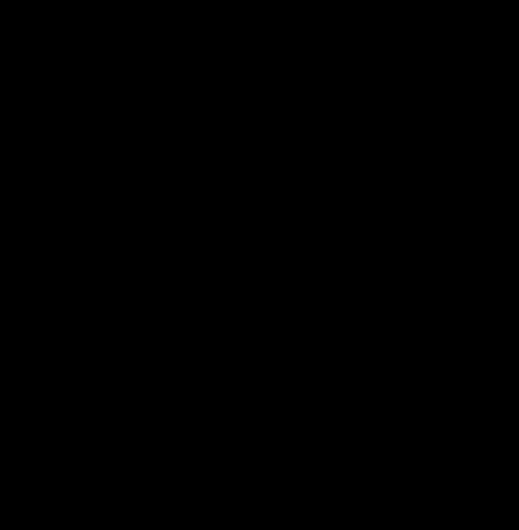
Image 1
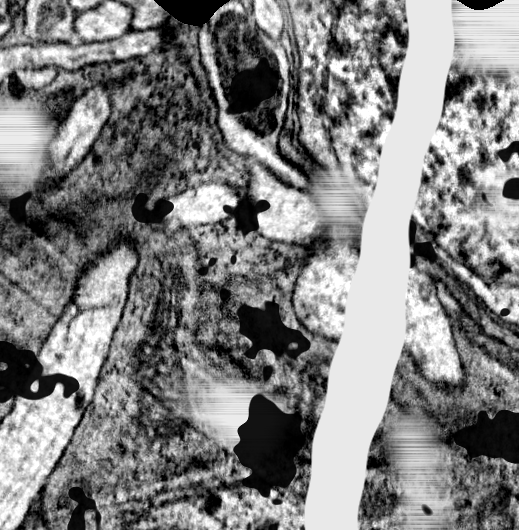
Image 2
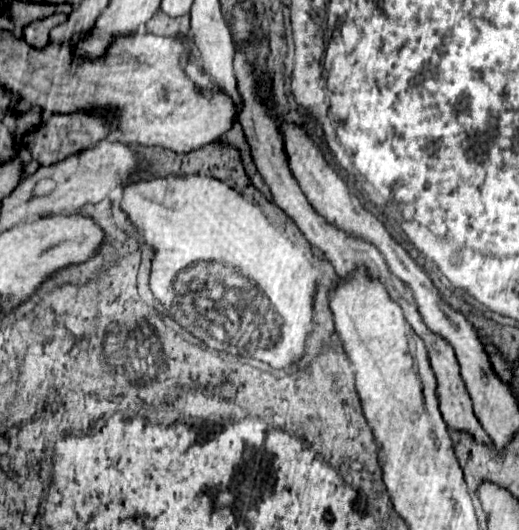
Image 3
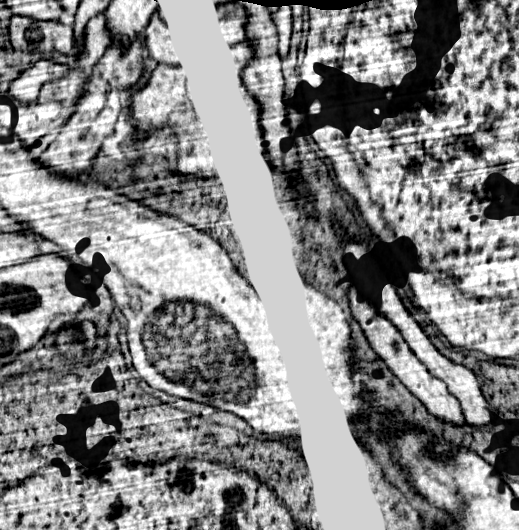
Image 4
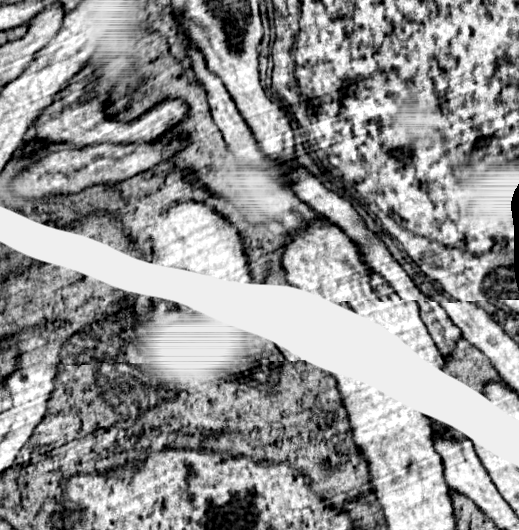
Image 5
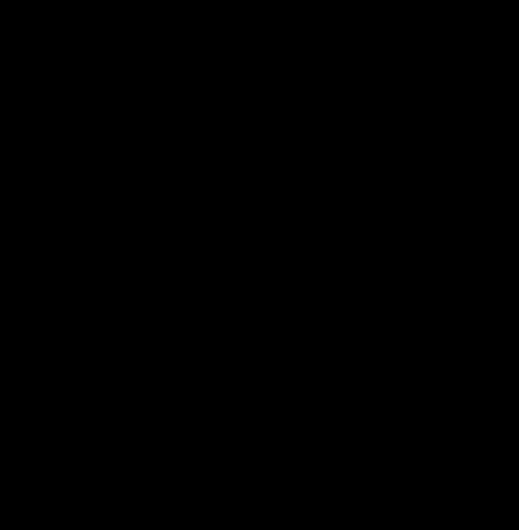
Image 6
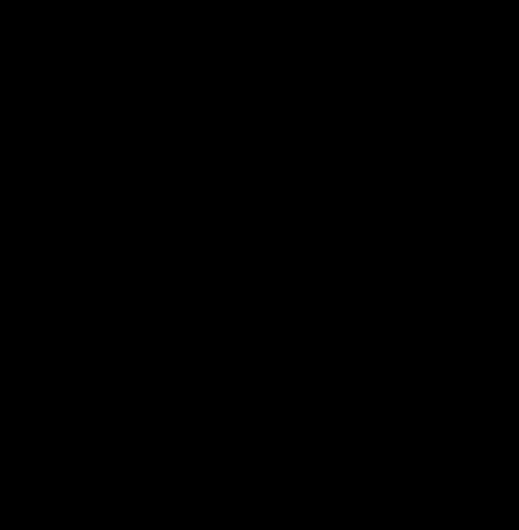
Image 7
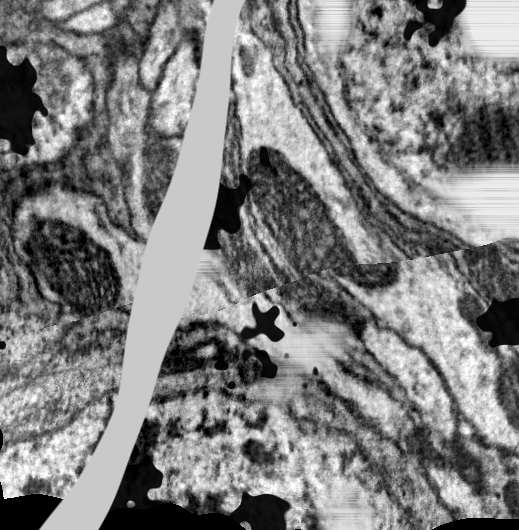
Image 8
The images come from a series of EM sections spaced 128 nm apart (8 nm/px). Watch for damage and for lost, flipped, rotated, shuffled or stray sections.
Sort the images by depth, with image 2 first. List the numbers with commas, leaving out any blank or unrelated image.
2, 5, 3, 4, 8

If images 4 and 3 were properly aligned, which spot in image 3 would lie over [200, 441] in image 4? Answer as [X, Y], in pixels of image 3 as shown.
[220, 395]

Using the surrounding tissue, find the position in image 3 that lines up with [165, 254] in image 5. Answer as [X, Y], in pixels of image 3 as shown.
[198, 253]

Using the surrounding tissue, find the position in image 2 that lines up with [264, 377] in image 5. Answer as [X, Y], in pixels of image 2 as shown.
[276, 392]

